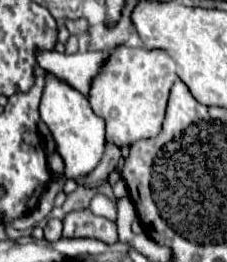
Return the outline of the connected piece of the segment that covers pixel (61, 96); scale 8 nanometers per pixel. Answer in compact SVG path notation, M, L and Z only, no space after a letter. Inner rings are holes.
M45 73L45 87L39 103L39 115L43 123L49 127L51 137L57 145L59 155L65 161L65 177L79 179L89 175L103 157L105 151L105 125L99 115L87 103L87 97L67 85L65 81L57 79L53 73Z

